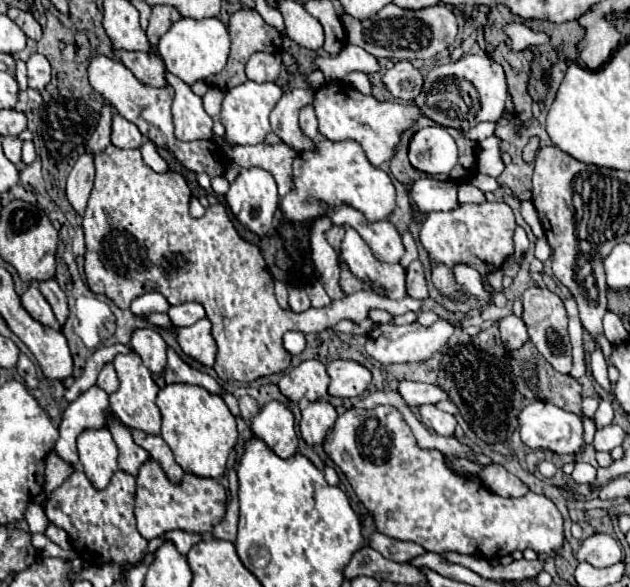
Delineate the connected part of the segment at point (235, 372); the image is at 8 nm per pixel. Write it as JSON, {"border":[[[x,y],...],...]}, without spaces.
{"border":[[[109,145],[101,155],[95,155],[95,171],[97,171],[97,173],[95,173],[95,185],[93,185],[93,191],[91,191],[91,197],[89,197],[89,205],[87,205],[87,211],[85,211],[85,217],[83,217],[83,233],[85,233],[85,245],[87,245],[87,251],[85,251],[85,277],[87,277],[89,289],[91,289],[93,293],[105,295],[107,299],[111,299],[111,301],[113,301],[117,307],[121,307],[121,309],[127,309],[129,303],[131,303],[135,297],[139,297],[139,295],[143,295],[143,293],[149,293],[149,291],[159,291],[169,303],[185,303],[185,301],[197,301],[197,303],[201,303],[201,305],[205,307],[205,311],[207,311],[207,319],[209,319],[211,325],[213,325],[213,327],[211,327],[211,335],[213,335],[213,339],[215,339],[215,343],[217,343],[217,349],[219,349],[213,369],[215,369],[215,373],[217,373],[217,377],[219,377],[221,381],[233,379],[233,381],[251,383],[251,381],[255,381],[255,379],[259,379],[259,377],[263,377],[263,375],[271,375],[271,373],[279,373],[279,371],[287,369],[289,363],[291,363],[291,353],[285,351],[285,347],[283,347],[283,335],[285,335],[287,331],[301,331],[301,333],[313,333],[313,331],[315,331],[315,333],[319,333],[319,331],[331,329],[331,327],[333,327],[335,323],[339,323],[341,319],[363,321],[363,319],[367,317],[367,311],[369,311],[369,309],[375,309],[375,307],[377,307],[377,309],[383,309],[383,311],[387,311],[387,313],[391,313],[391,315],[403,315],[403,313],[407,313],[407,311],[417,311],[417,309],[423,305],[421,301],[409,299],[409,297],[405,297],[403,301],[393,301],[393,299],[385,299],[385,297],[381,297],[381,295],[377,295],[377,293],[371,293],[371,291],[357,291],[357,293],[353,293],[353,295],[347,295],[345,299],[333,301],[329,307],[323,307],[323,309],[311,307],[311,309],[305,311],[305,313],[285,311],[285,309],[279,307],[279,303],[277,303],[277,299],[275,299],[273,277],[271,277],[271,273],[269,273],[269,269],[267,269],[267,263],[265,263],[261,251],[259,251],[255,245],[251,245],[251,243],[247,243],[247,241],[243,241],[243,239],[239,237],[239,233],[235,231],[235,227],[233,227],[231,219],[227,217],[227,211],[225,211],[223,205],[217,203],[215,207],[207,209],[207,215],[205,215],[205,217],[193,219],[193,217],[189,215],[189,197],[191,197],[191,191],[189,191],[185,179],[183,179],[179,173],[173,173],[173,171],[155,173],[153,169],[149,169],[149,167],[143,163],[141,153],[139,153],[137,149],[123,149],[123,151],[119,151],[117,147]]]}

